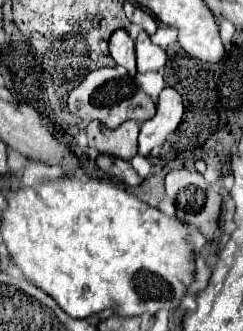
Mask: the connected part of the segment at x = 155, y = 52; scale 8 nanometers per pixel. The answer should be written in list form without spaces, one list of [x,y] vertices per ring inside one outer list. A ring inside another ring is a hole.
[[[140,31],[140,35],[136,37],[136,65],[138,65],[138,73],[146,73],[146,71],[158,71],[164,67],[164,49],[154,45],[150,41],[150,37]]]

